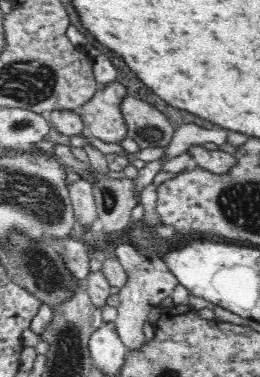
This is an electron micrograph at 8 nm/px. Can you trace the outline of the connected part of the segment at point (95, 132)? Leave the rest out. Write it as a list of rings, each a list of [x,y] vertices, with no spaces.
[[[115,80],[100,87],[95,95],[79,108],[86,133],[103,140],[119,142],[127,136],[127,125],[121,104],[127,96],[127,88]]]

